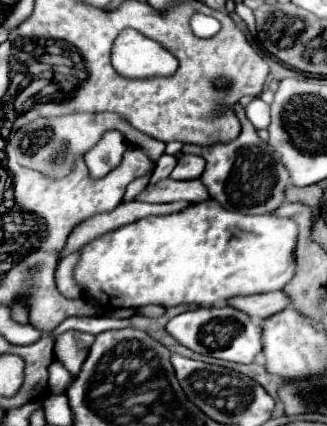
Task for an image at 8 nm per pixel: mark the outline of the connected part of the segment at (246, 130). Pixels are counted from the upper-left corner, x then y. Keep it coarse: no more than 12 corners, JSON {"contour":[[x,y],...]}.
{"contour":[[241,105],[229,143],[183,147],[225,209],[263,215],[285,201],[289,173]]}

